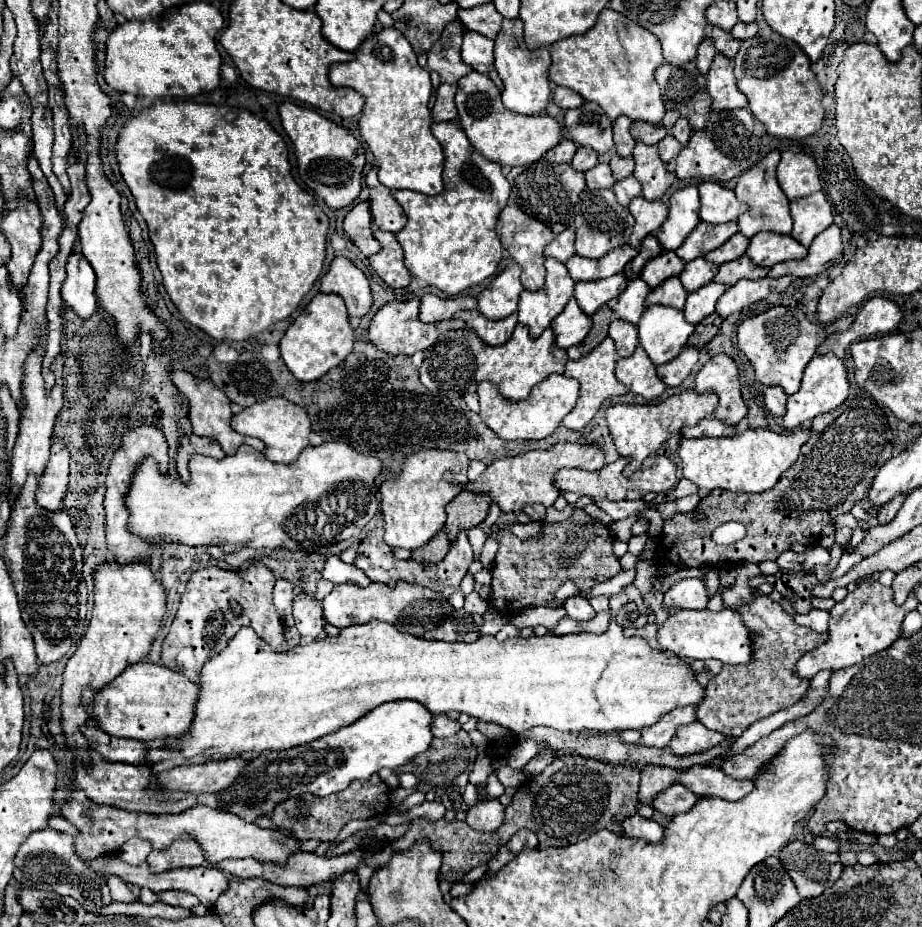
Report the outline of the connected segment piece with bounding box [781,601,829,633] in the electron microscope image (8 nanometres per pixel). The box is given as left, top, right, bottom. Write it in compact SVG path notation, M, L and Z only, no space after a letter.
M783 601L781 603L783 605L783 609L795 619L795 623L799 623L799 625L805 625L805 627L809 627L809 629L813 629L813 631L817 631L817 633L825 633L827 631L827 619L829 619L829 611L821 611L821 609L811 609L809 613L805 613L805 615L799 615L793 607L791 607L791 603L789 601Z

